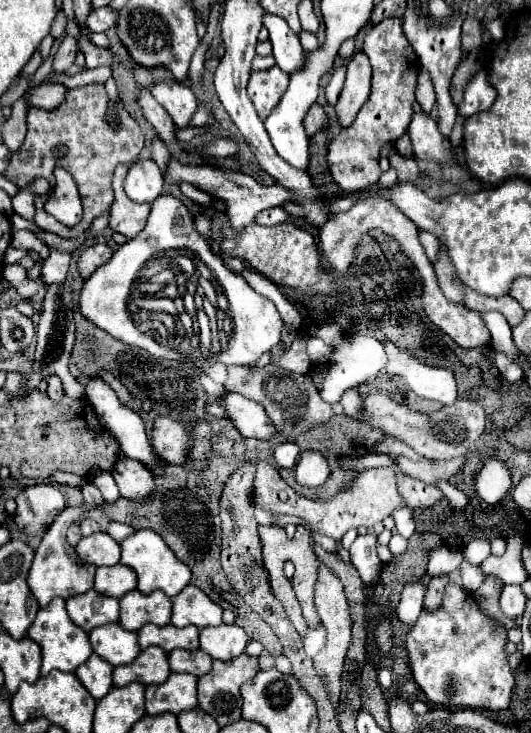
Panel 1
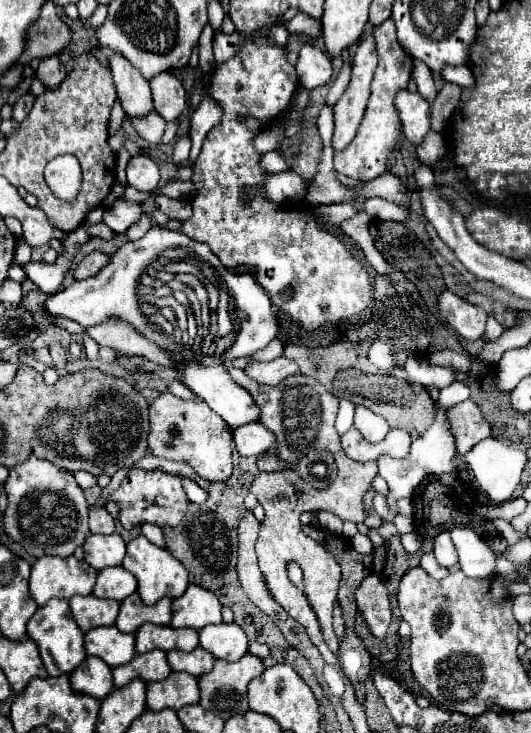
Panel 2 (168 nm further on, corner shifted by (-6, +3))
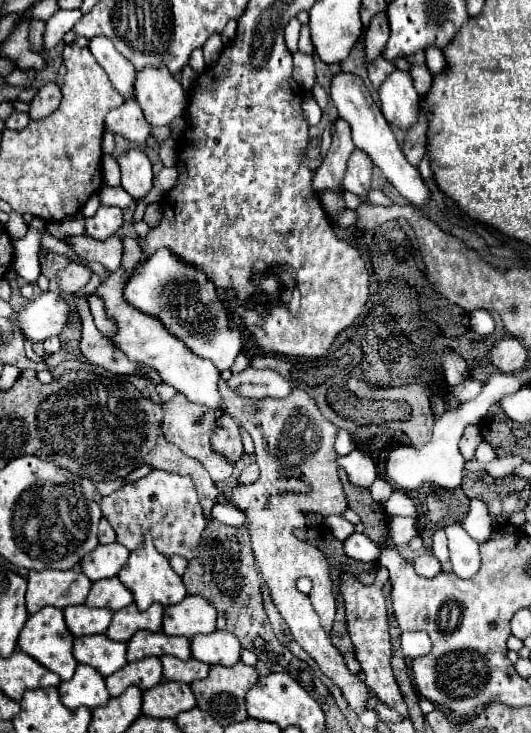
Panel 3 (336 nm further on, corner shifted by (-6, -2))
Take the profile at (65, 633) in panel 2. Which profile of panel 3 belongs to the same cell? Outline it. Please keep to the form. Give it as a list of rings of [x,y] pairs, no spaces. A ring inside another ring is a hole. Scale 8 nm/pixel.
[[[44,607],[44,609],[40,609],[38,613],[34,613],[34,615],[28,617],[26,625],[24,625],[22,631],[20,631],[18,647],[20,647],[20,651],[24,651],[26,655],[34,657],[34,659],[36,659],[40,665],[44,665],[46,669],[58,673],[62,681],[68,681],[68,679],[74,675],[76,665],[78,665],[78,661],[76,661],[74,655],[72,655],[72,641],[74,641],[74,637],[72,637],[70,631],[66,629],[62,611],[56,609],[56,607]]]

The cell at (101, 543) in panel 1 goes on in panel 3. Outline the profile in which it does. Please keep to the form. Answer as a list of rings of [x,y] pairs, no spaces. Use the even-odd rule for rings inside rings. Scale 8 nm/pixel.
[[[120,543],[98,545],[82,559],[82,573],[90,581],[100,581],[106,577],[116,577],[118,571],[126,565],[130,551]]]

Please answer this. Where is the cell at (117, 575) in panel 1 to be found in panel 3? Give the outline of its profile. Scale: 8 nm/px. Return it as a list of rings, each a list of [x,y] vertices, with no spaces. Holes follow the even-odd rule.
[[[110,577],[110,579],[100,579],[92,585],[84,605],[118,611],[130,603],[132,603],[132,593],[126,587],[122,587],[118,577]]]

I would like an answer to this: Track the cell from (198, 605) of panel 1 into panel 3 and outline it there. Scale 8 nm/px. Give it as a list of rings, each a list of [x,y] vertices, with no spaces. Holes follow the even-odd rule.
[[[186,595],[180,603],[164,607],[162,631],[192,639],[198,633],[212,633],[216,629],[216,617],[216,609],[204,597]]]

